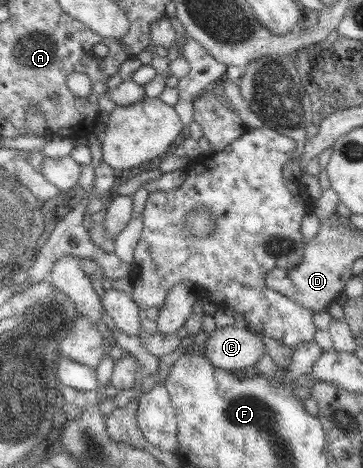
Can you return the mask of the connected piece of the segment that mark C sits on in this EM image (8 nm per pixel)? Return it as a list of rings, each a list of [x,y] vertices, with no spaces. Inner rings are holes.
[[[240,325],[215,328],[207,338],[202,354],[228,373],[254,366],[265,352],[261,336]]]

